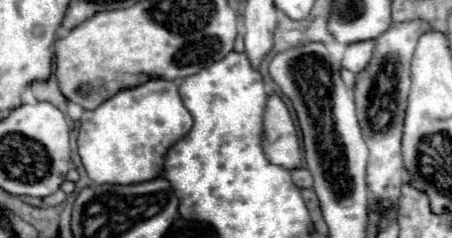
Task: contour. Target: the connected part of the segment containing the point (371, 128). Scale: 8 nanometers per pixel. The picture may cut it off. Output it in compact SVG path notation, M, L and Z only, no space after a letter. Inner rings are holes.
M407 21L385 31L381 37L377 37L373 59L357 75L357 83L355 83L357 117L363 131L363 139L369 147L367 185L373 199L389 201L393 207L397 205L397 197L405 181L403 157L401 157L401 129L403 129L407 93L409 93L409 83L411 83L409 61L413 57L419 33L429 31L429 29L431 25L427 21Z

